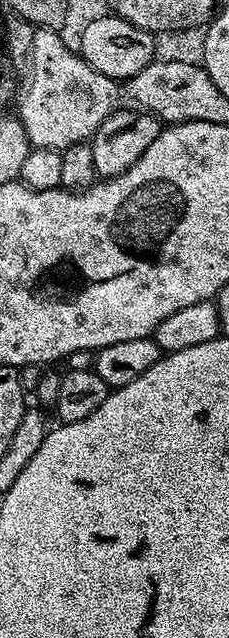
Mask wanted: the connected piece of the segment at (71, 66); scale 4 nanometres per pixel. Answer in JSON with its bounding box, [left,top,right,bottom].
[17,29,120,150]

